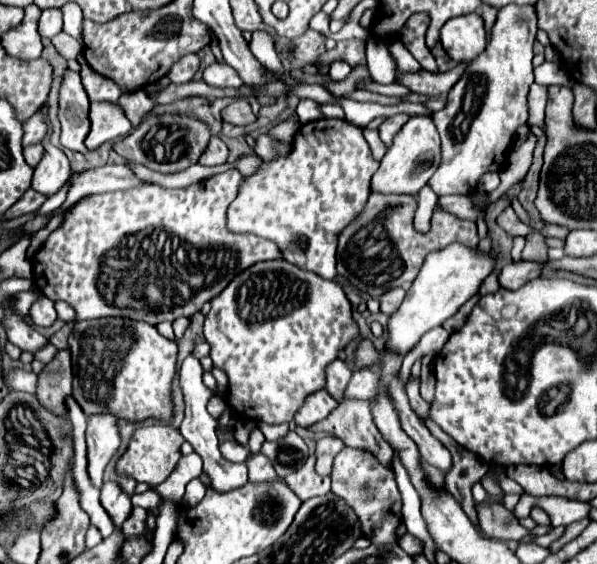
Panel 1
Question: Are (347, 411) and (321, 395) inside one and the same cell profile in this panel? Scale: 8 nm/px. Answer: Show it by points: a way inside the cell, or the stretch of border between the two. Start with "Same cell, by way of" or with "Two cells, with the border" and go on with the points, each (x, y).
Two cells, with the border (306, 431), (311, 425), (321, 422), (326, 418), (332, 410), (338, 407), (339, 403)

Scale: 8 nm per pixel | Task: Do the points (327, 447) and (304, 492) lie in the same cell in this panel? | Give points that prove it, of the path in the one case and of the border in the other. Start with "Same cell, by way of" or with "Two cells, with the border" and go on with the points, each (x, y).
Two cells, with the border (315, 454), (317, 456), (315, 469), (318, 471), (318, 474), (331, 475)

